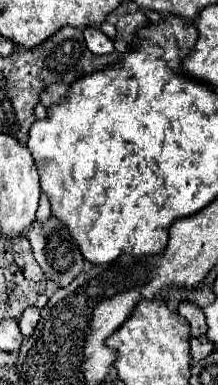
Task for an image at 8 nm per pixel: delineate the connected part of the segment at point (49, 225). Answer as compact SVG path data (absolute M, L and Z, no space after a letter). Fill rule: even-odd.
M48 217L44 223L34 221L28 239L44 275L56 281L58 287L68 285L82 273L82 253L56 217Z

